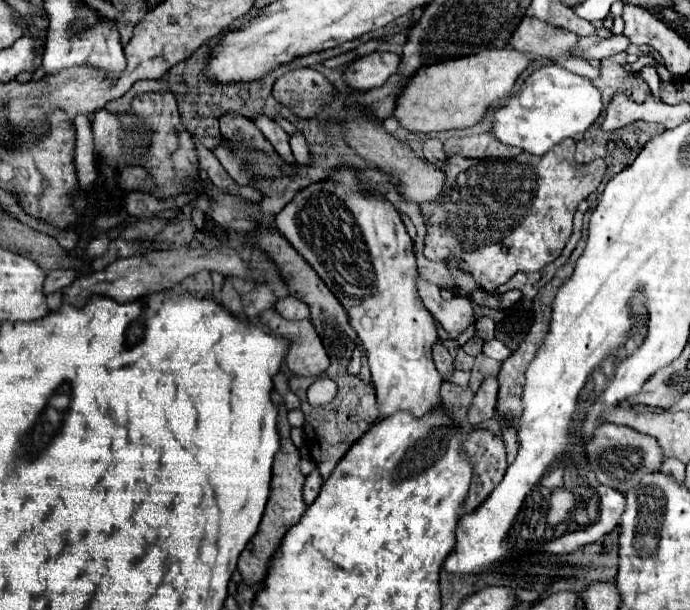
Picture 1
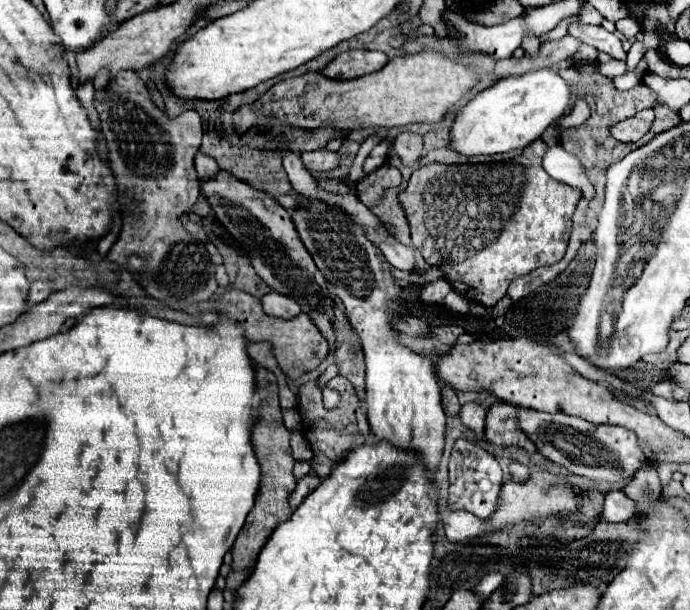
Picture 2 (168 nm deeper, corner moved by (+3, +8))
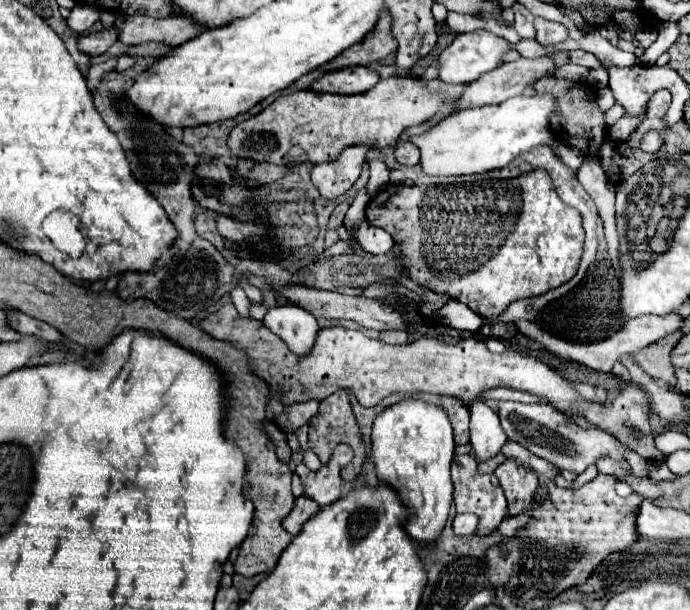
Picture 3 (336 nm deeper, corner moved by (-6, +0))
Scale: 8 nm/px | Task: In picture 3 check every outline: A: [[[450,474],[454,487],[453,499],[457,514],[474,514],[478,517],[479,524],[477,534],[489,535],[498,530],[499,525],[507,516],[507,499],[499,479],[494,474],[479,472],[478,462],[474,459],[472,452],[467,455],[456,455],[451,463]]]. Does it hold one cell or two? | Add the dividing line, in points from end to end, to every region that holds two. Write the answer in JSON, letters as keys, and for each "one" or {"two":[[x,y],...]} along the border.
{"A":"one"}

